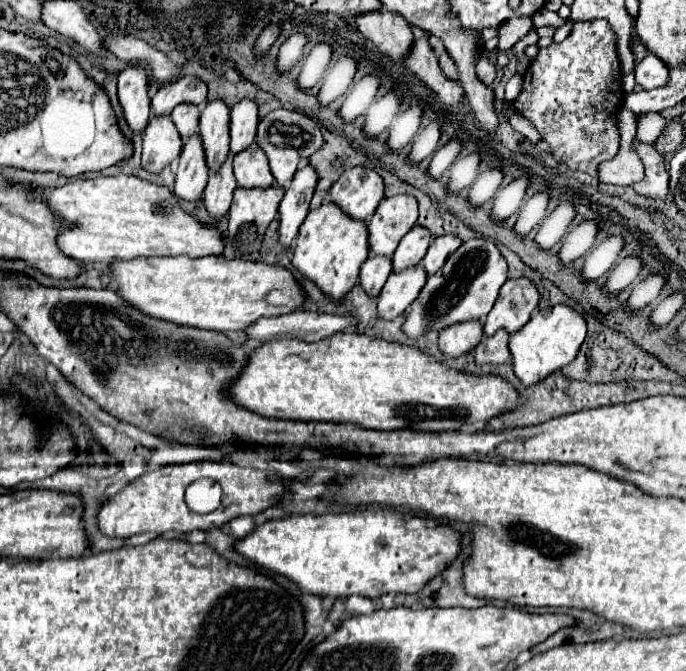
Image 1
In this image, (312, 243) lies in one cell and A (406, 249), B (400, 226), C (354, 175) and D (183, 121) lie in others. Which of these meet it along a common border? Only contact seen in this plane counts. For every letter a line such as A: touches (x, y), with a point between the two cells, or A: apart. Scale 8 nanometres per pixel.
A: apart
B: touches (367, 238)
C: touches (346, 214)
D: apart

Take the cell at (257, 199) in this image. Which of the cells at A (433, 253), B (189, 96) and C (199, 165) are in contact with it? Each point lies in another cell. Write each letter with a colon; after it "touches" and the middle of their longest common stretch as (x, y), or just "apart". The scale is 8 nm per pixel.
A: apart
B: apart
C: apart

